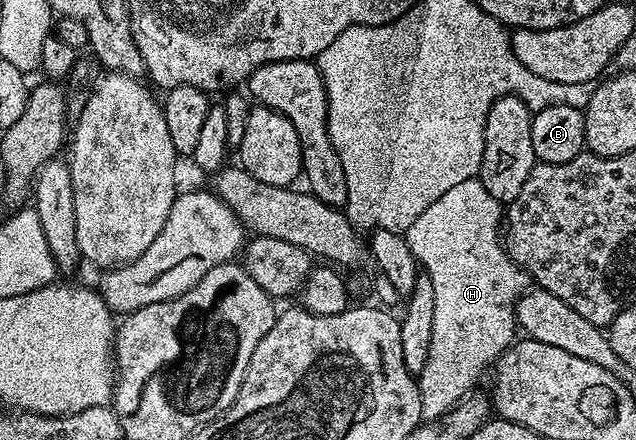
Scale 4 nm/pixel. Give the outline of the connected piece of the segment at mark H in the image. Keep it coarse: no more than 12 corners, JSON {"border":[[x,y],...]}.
{"border":[[478,178],[404,231],[436,313],[416,375],[438,418],[515,341],[528,275]]}

